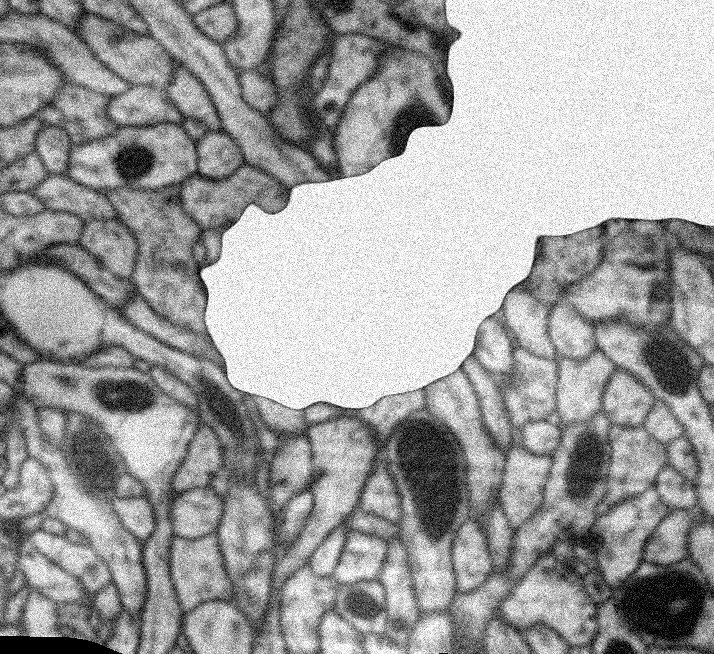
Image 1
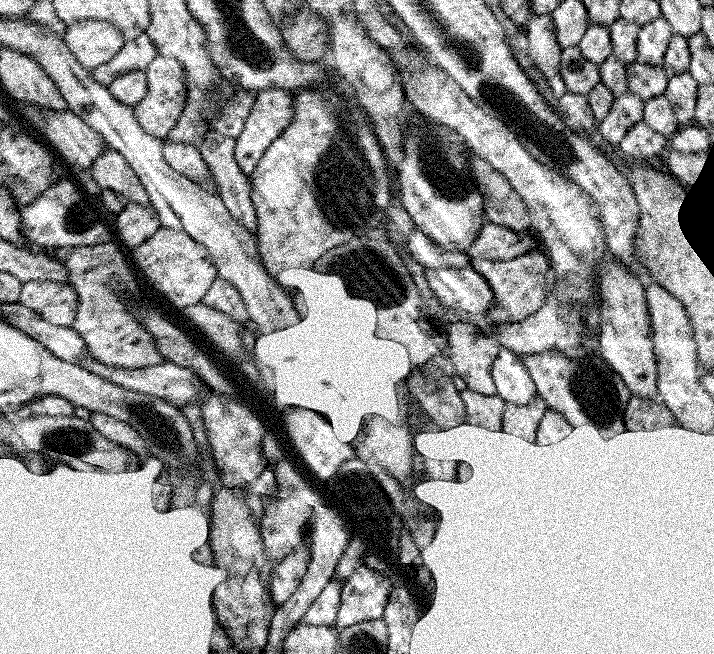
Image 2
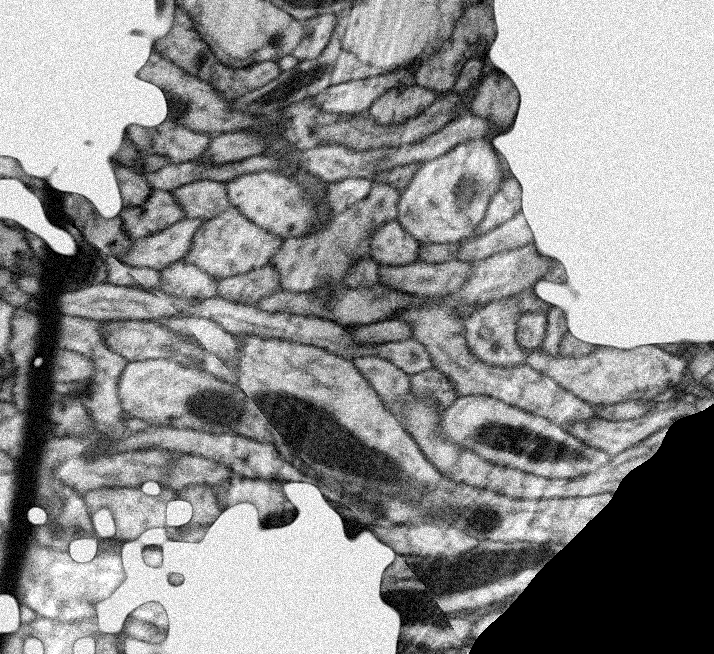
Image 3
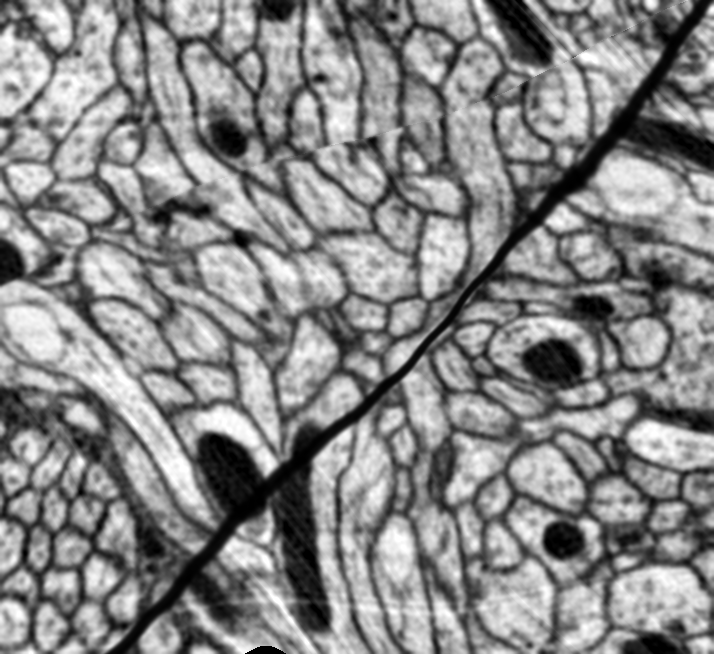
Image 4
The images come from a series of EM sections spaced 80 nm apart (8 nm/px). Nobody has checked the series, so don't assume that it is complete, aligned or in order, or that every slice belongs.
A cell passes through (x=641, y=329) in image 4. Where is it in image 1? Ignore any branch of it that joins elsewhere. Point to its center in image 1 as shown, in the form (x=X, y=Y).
(x=30, y=170)

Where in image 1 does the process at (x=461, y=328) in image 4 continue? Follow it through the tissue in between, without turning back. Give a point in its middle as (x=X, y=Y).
(x=219, y=156)

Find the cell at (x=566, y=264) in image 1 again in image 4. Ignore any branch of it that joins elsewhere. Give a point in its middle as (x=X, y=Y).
(x=128, y=329)

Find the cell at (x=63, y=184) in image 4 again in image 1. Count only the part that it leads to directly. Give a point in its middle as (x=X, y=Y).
(x=529, y=391)

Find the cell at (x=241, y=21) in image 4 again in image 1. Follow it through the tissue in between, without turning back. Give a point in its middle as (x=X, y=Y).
(x=364, y=555)

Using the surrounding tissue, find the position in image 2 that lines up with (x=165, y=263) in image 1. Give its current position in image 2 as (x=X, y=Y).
(x=110, y=308)

